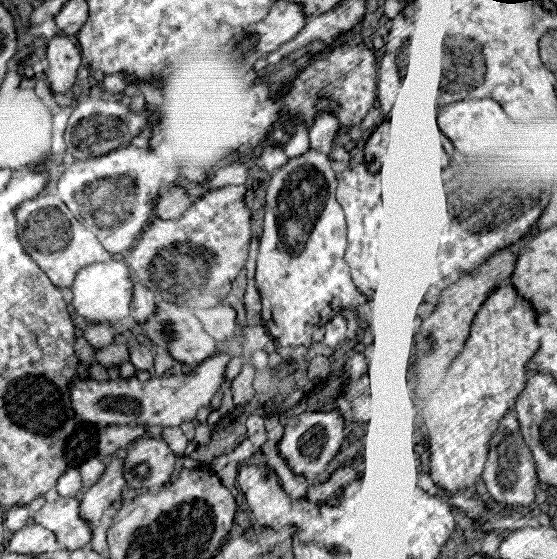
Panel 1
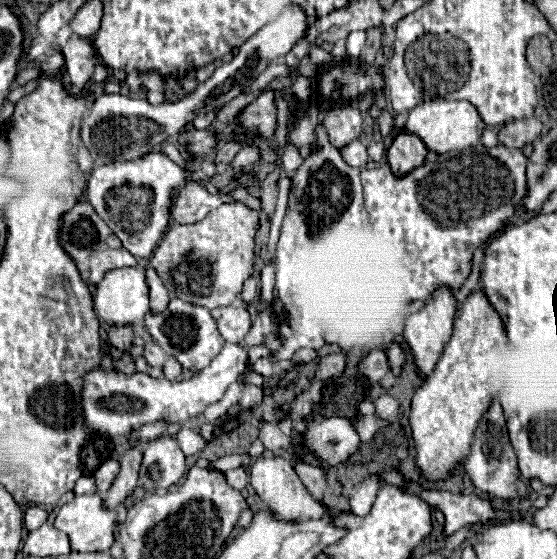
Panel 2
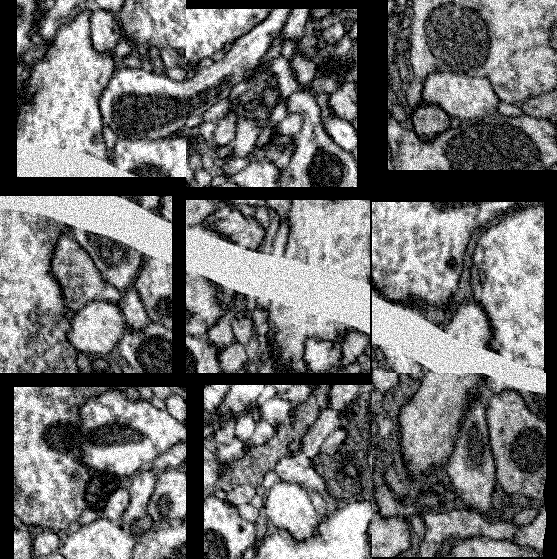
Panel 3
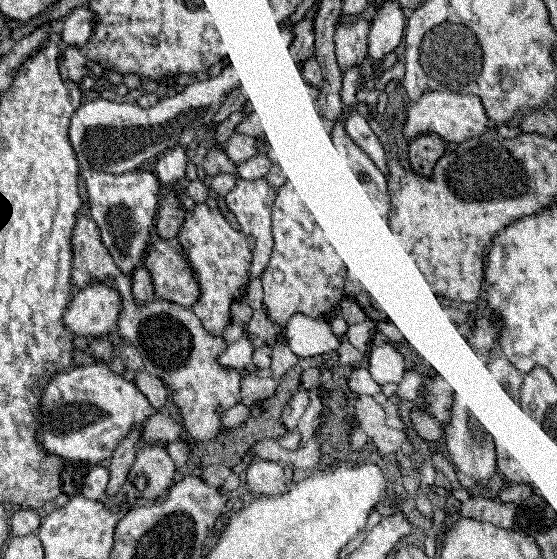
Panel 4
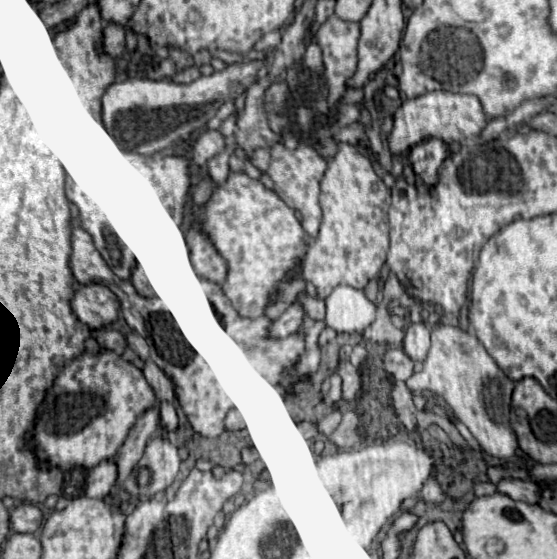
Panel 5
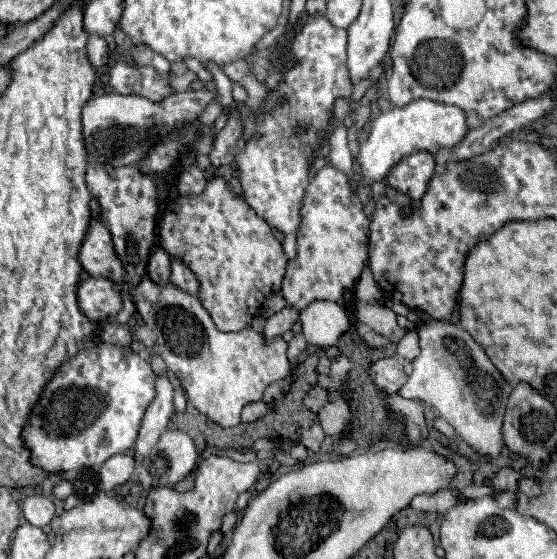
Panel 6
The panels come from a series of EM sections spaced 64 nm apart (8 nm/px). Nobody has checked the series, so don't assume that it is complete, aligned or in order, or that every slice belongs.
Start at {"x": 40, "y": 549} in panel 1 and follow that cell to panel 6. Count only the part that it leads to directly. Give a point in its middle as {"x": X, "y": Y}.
{"x": 31, "y": 544}

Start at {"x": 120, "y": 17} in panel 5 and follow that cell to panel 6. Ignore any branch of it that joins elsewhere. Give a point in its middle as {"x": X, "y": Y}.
{"x": 101, "y": 16}

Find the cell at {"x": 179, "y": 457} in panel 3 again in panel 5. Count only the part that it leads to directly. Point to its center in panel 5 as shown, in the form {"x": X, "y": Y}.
{"x": 168, "y": 419}

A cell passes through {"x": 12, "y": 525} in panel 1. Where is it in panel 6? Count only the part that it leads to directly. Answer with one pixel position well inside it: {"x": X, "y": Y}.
{"x": 39, "y": 511}

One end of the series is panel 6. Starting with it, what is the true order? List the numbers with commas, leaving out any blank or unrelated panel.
6, 5, 4, 3, 2, 1

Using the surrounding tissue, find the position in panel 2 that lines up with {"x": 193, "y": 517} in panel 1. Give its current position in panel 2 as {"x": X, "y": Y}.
{"x": 199, "y": 517}

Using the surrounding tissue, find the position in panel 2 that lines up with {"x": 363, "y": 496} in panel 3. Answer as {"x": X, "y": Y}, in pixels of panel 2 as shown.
{"x": 352, "y": 465}

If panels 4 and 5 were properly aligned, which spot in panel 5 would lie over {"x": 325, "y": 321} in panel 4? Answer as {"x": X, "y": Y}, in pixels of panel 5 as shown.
{"x": 367, "y": 294}

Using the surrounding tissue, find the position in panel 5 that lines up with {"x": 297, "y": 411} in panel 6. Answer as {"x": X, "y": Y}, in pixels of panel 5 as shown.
{"x": 317, "y": 399}

